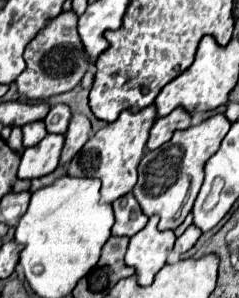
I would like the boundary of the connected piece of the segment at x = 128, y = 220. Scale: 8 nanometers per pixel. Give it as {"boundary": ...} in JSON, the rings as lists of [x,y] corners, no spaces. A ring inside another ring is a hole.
{"boundary":[[[131,192],[113,202],[113,212],[115,212],[113,236],[133,236],[149,220],[145,216],[145,212],[141,212],[141,208],[139,208],[139,204]]]}

